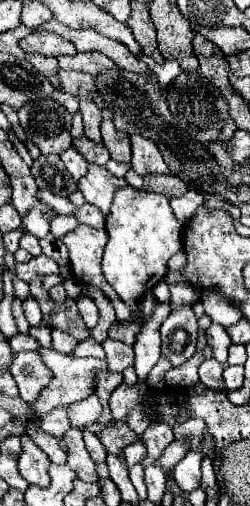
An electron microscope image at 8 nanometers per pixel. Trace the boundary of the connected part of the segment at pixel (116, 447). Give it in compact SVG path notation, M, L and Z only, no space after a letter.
M127 418L123 420L115 420L107 430L101 430L97 432L97 438L101 440L103 448L107 450L107 454L117 454L117 456L123 456L123 450L137 442L139 440L139 434L135 434L129 424L127 424Z

